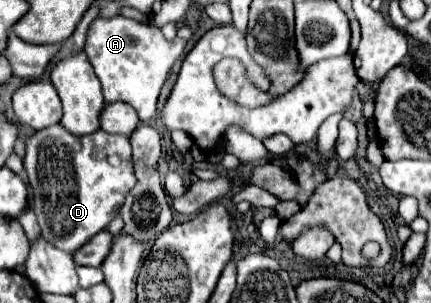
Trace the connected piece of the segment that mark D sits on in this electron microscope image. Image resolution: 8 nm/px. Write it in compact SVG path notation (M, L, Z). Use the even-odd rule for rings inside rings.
M56 123L32 133L24 143L24 169L42 237L72 255L90 237L108 227L118 215L124 197L136 185L130 141L124 135L110 135L100 129L90 137L76 137Z

